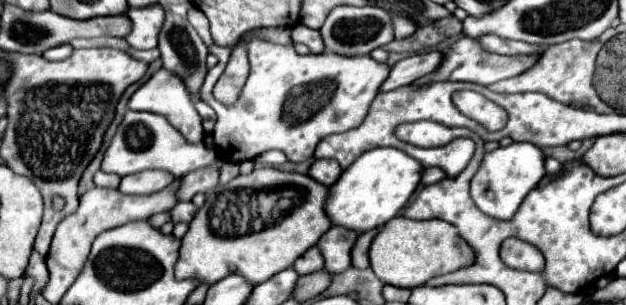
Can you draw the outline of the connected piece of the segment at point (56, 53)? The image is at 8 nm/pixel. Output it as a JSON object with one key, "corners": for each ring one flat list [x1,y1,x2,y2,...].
{"corners":[[64,45,64,47,56,47,56,49,50,49,48,53,44,53,46,59,50,61,62,61,62,59,68,59,68,55,72,55,72,45]]}

